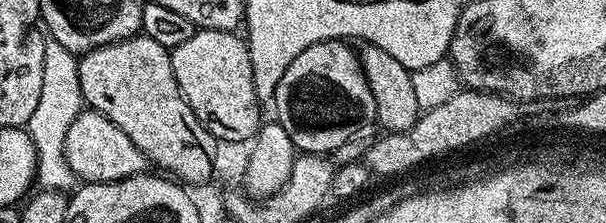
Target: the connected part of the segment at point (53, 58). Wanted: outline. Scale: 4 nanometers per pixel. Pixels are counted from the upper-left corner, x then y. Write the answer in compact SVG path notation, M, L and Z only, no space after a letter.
M51 39L45 40L44 46L46 56L42 59L42 96L26 126L36 152L34 181L40 189L68 191L73 188L74 178L70 163L66 163L66 131L70 131L70 123L74 123L81 109L85 108L78 79L78 57L77 54L66 51L62 43Z

